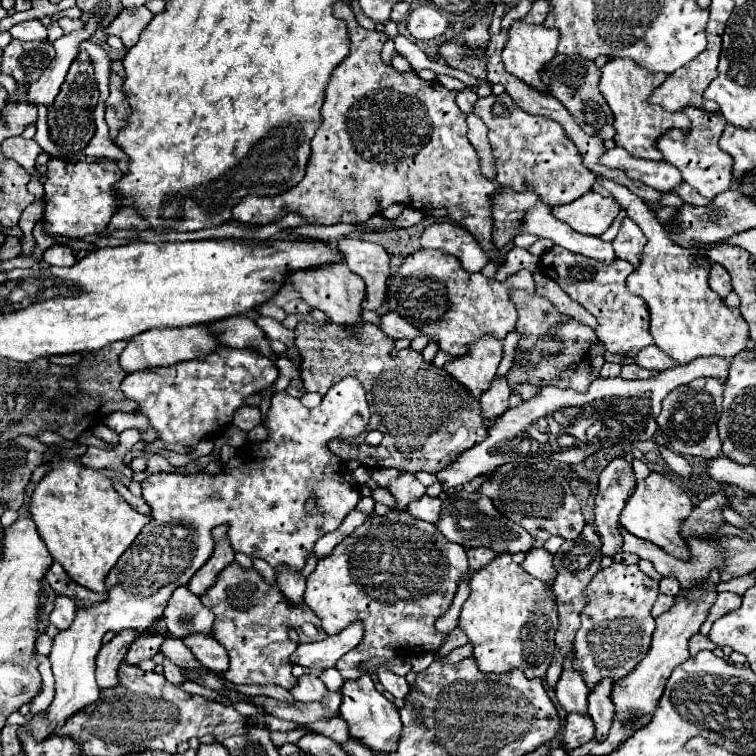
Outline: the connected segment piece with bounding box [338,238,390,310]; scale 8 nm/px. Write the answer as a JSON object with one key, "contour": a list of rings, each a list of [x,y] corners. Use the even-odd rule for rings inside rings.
{"contour":[[[340,238],[338,248],[344,252],[348,268],[366,282],[368,298],[366,310],[378,310],[386,298],[386,280],[390,278],[390,256],[388,252],[372,242]]]}

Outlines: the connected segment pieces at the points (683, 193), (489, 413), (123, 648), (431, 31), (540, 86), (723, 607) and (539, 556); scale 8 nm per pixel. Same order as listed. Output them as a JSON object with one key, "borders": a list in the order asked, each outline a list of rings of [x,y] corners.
{"borders":[[[[682,182],[680,188],[674,190],[674,194],[678,194],[684,202],[690,202],[690,204],[698,204],[698,206],[706,206],[708,204],[708,200],[704,196],[696,194],[696,190],[692,186],[688,186],[686,182]]],[[[496,378],[490,390],[480,398],[480,410],[482,410],[480,414],[488,420],[502,416],[508,410],[508,398],[510,398],[510,390],[506,378]]],[[[122,630],[118,632],[108,644],[102,646],[102,650],[96,656],[96,680],[100,690],[114,688],[118,684],[118,666],[124,660],[124,654],[128,652],[128,646],[134,642],[136,632],[134,630]]],[[[416,6],[408,18],[406,28],[412,38],[416,40],[432,40],[448,30],[450,22],[442,10],[436,10],[434,6]]],[[[516,20],[510,28],[508,46],[502,52],[506,70],[532,86],[538,92],[550,92],[548,86],[540,80],[542,68],[556,56],[560,34],[540,26],[528,26],[522,20]]],[[[722,592],[722,594],[718,594],[718,598],[716,598],[716,602],[714,602],[714,606],[712,606],[712,610],[710,610],[704,626],[702,626],[702,630],[700,630],[700,634],[708,636],[708,632],[710,632],[710,628],[712,628],[712,622],[714,622],[716,618],[724,616],[724,614],[734,612],[736,608],[740,608],[740,604],[742,604],[742,596],[738,596],[738,594],[732,594],[732,592]]],[[[544,548],[528,550],[524,562],[520,564],[530,576],[542,580],[542,582],[552,582],[556,578],[556,570],[552,566],[552,554],[548,554]]]]}

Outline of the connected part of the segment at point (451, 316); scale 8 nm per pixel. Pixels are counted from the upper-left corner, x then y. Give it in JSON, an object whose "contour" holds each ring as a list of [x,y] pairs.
{"contour":[[[418,250],[404,260],[398,276],[388,280],[386,302],[390,310],[412,322],[418,330],[422,330],[422,334],[436,336],[440,350],[452,356],[464,356],[468,354],[470,344],[480,336],[506,338],[506,334],[514,332],[518,320],[516,306],[510,300],[510,292],[514,288],[534,294],[536,286],[532,272],[520,270],[504,282],[496,282],[480,272],[468,274],[460,260],[452,254],[442,250]]]}

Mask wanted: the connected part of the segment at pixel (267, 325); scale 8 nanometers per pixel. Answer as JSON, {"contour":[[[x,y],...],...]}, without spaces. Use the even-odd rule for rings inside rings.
{"contour":[[[262,316],[262,318],[256,320],[256,324],[264,330],[264,334],[266,334],[270,340],[280,340],[280,342],[284,342],[288,348],[294,346],[294,332],[288,330],[288,328],[284,328],[280,322]]]}

